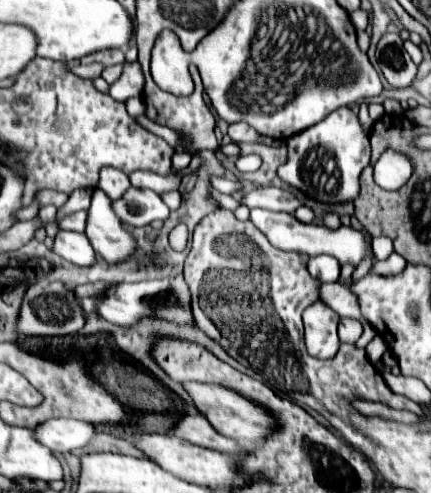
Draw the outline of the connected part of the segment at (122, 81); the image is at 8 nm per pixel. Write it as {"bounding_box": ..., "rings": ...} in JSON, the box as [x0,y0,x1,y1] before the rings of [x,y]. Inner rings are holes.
{"bounding_box":[107,62,143,102],"rings":[[[137,62],[125,64],[121,78],[109,86],[107,94],[119,102],[119,90],[143,90],[143,72]]]}

